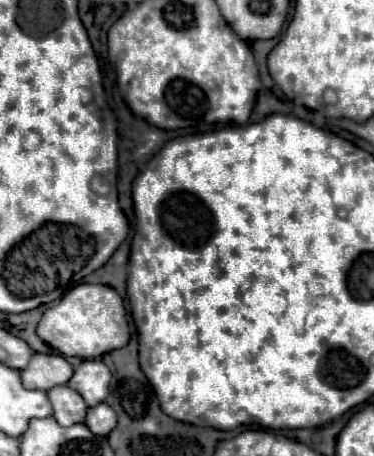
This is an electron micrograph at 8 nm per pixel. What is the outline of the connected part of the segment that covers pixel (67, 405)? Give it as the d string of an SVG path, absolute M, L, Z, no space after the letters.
M56 386L48 390L48 398L54 406L54 418L60 426L72 426L84 420L88 406L78 392L72 392L72 388Z

